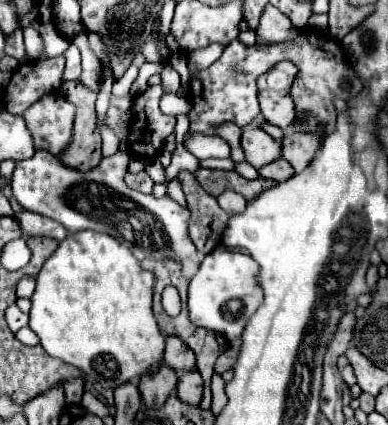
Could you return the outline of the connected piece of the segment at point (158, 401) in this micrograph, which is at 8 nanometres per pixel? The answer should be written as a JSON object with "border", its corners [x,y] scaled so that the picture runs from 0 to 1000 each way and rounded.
{"border":[[[415,856],[394,885],[369,885],[358,894],[358,922],[379,960],[415,960],[425,941],[456,918],[456,880],[430,856]]]}

